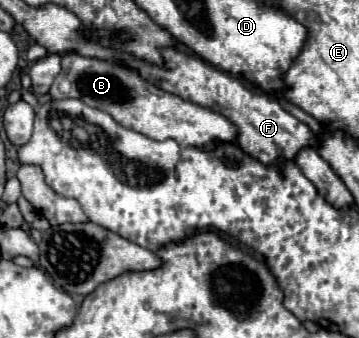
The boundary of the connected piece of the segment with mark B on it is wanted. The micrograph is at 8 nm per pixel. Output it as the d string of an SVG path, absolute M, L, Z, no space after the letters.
M67 52L61 56L61 72L55 78L49 94L55 100L63 100L63 98L79 98L85 104L93 106L93 108L101 108L103 112L111 114L121 126L135 130L139 134L145 134L147 138L153 140L167 140L173 138L177 140L177 144L181 144L181 148L217 148L217 144L235 144L237 142L237 126L223 114L213 112L211 108L181 100L181 96L169 96L169 92L161 92L161 88L153 88L153 84L149 84L149 80L141 80L141 76L137 76L137 72L129 72L129 68L117 68L117 64L113 64L113 60L93 60L91 56L81 56L77 52Z

